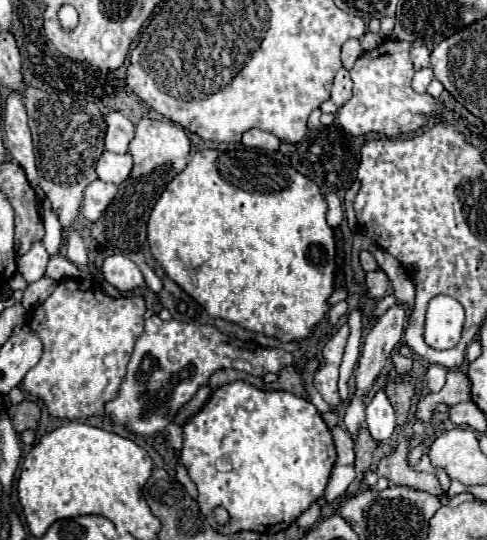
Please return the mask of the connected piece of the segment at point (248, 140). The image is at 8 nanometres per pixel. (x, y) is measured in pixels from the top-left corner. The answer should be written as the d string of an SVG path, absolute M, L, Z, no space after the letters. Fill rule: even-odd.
M249 129L243 135L243 145L277 151L279 149L279 139L273 133L267 133L267 131L261 131L261 129Z

